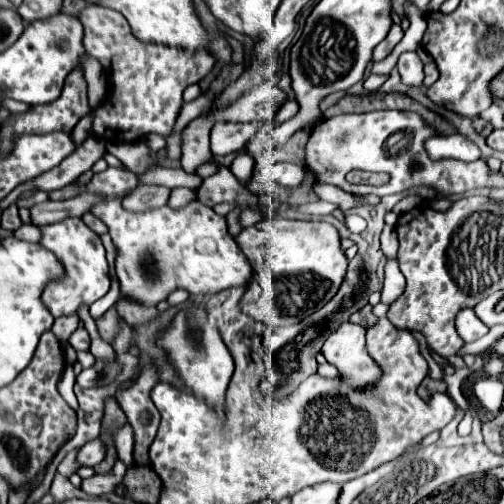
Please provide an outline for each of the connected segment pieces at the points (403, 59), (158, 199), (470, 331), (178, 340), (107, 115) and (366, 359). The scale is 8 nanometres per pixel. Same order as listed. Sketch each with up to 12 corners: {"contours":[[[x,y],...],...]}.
{"contours":[[[403,52],[397,70],[405,84],[421,86],[423,62]],[[139,184],[123,200],[129,210],[165,206],[167,186]],[[473,308],[459,310],[455,318],[459,336],[473,342],[489,332]],[[201,308],[181,310],[157,344],[213,408],[233,358]],[[119,12],[79,14],[109,96],[93,134],[169,136],[183,90],[213,68],[203,50],[139,42]],[[339,324],[323,354],[351,386],[367,386],[379,368],[365,328]]]}

